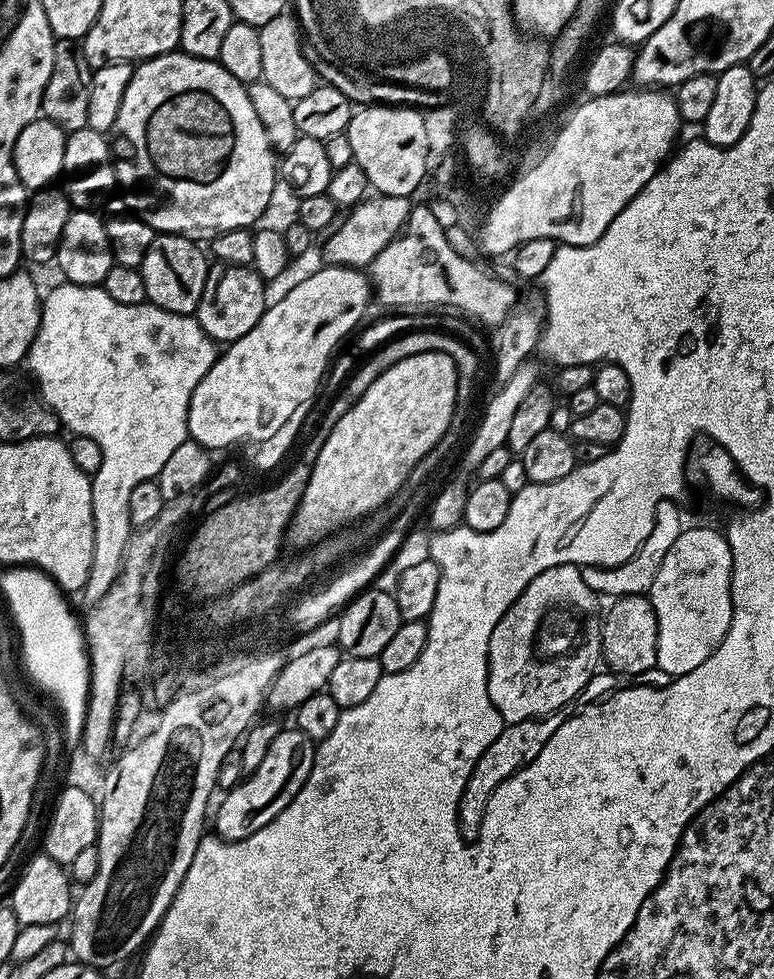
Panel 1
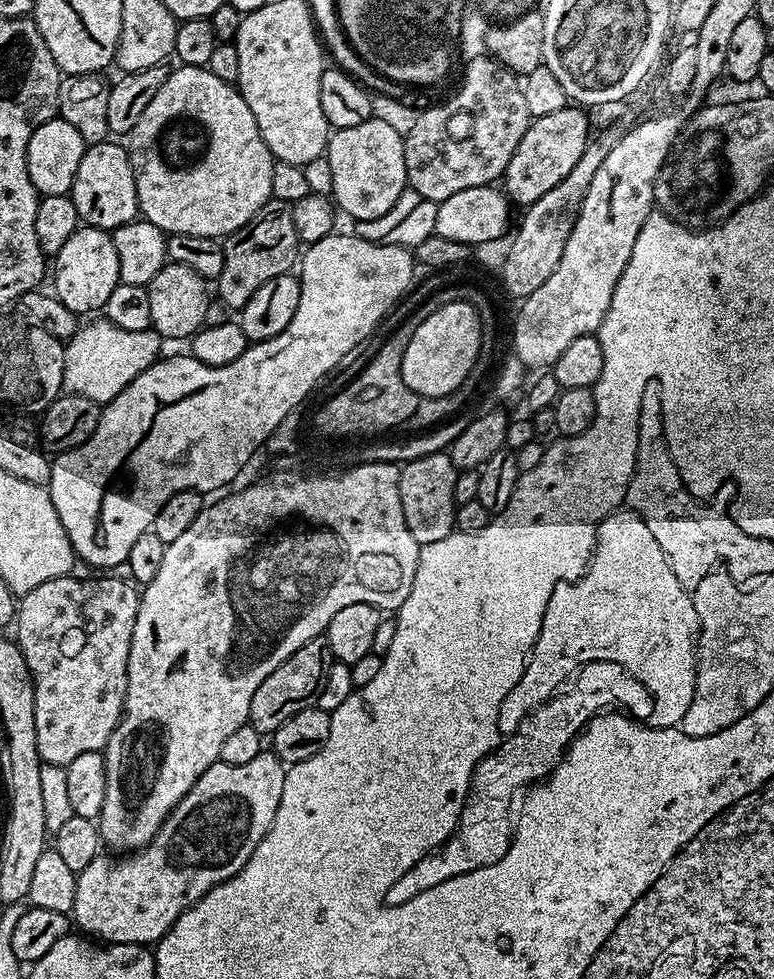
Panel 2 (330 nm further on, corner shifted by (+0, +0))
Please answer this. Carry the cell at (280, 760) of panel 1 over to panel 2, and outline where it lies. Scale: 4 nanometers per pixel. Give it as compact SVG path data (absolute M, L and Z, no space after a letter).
M261 750L258 758L245 762L243 766L211 764L145 848L135 855L125 855L121 864L111 860L116 859L111 855L98 855L86 870L77 875L74 906L70 913L75 927L77 924L81 928L77 929L85 937L95 938L104 944L155 945L191 904L198 903L215 884L228 880L246 866L250 854L254 854L258 842L262 842L266 830L270 830L274 822L274 814L282 798L285 771L286 765L271 750Z

